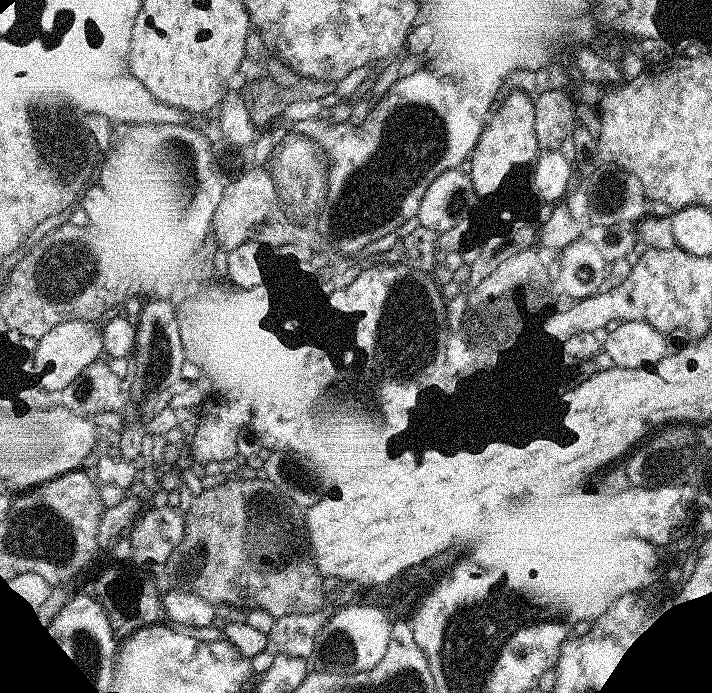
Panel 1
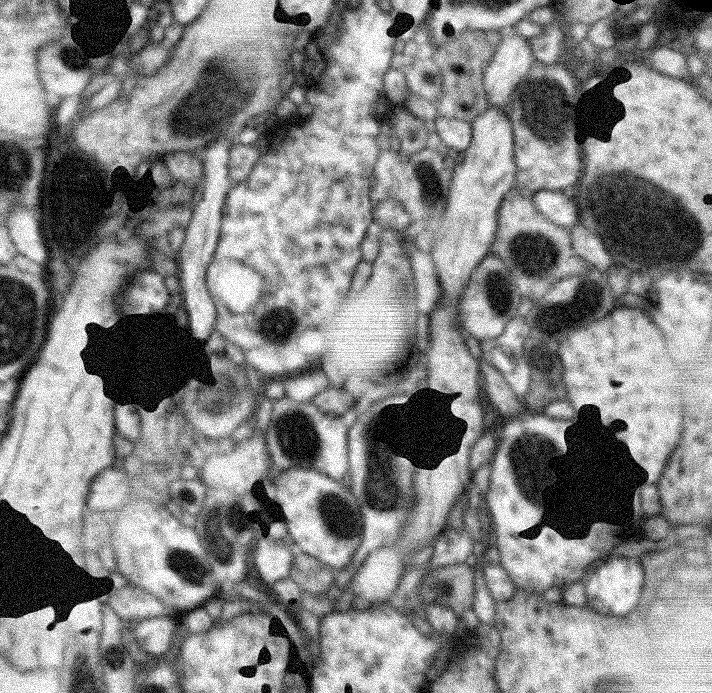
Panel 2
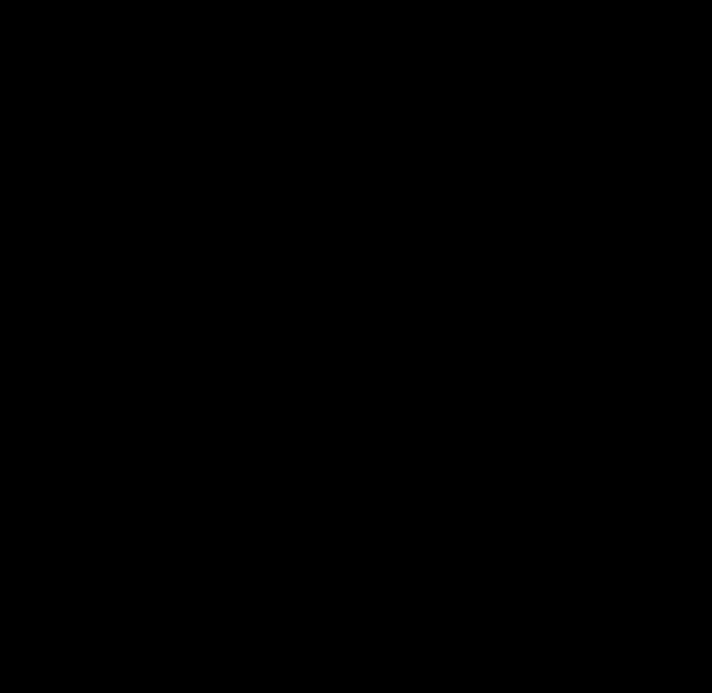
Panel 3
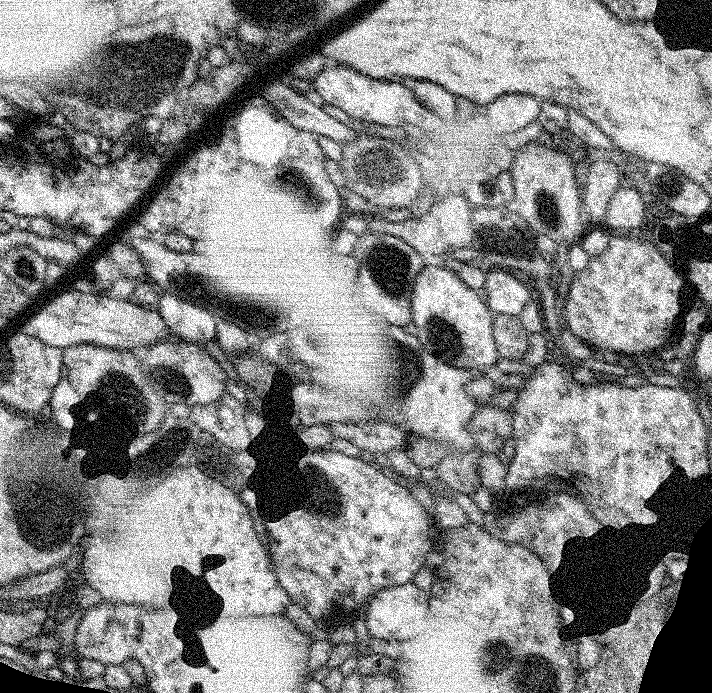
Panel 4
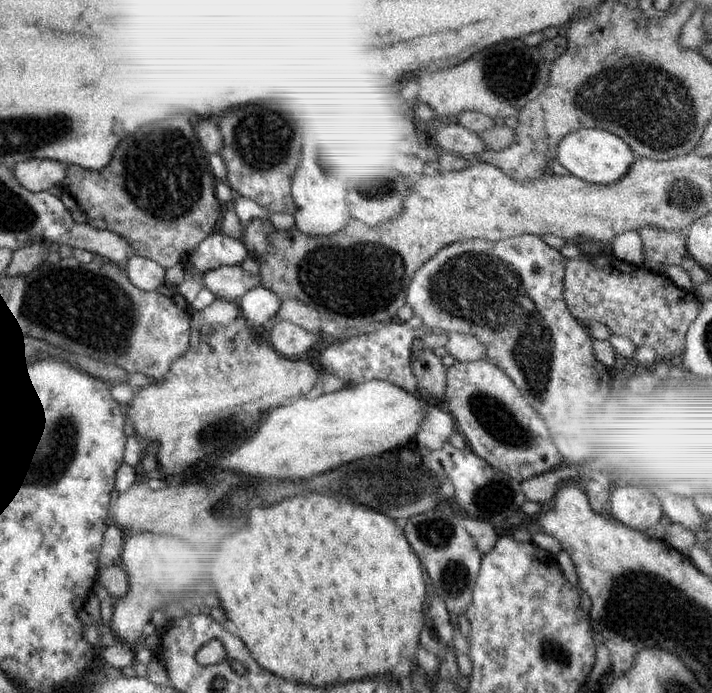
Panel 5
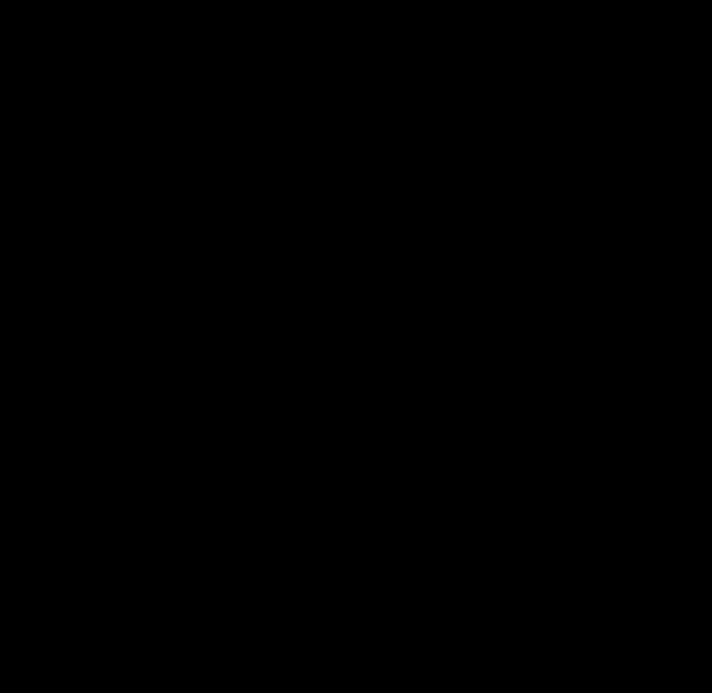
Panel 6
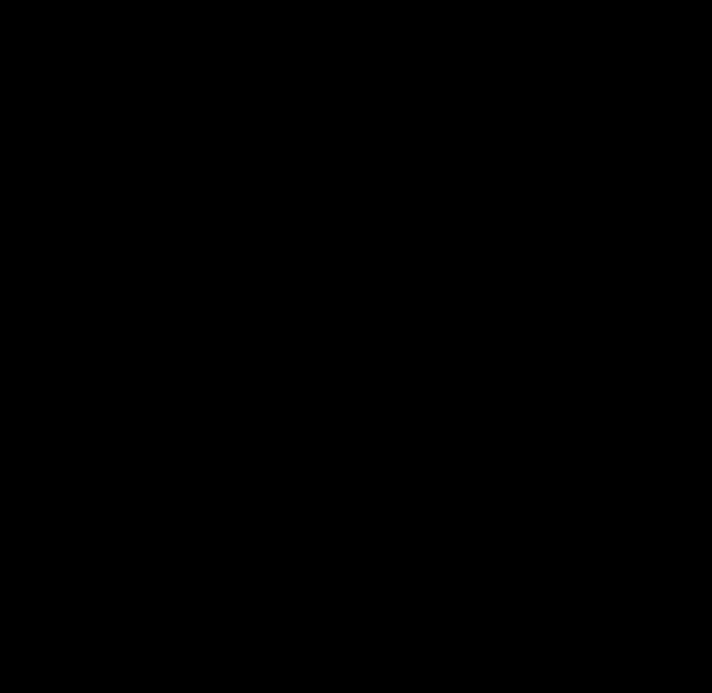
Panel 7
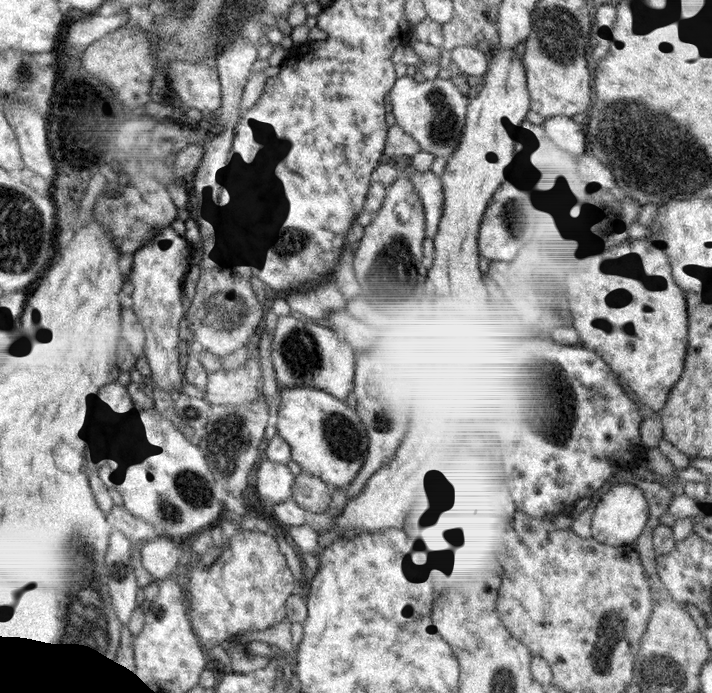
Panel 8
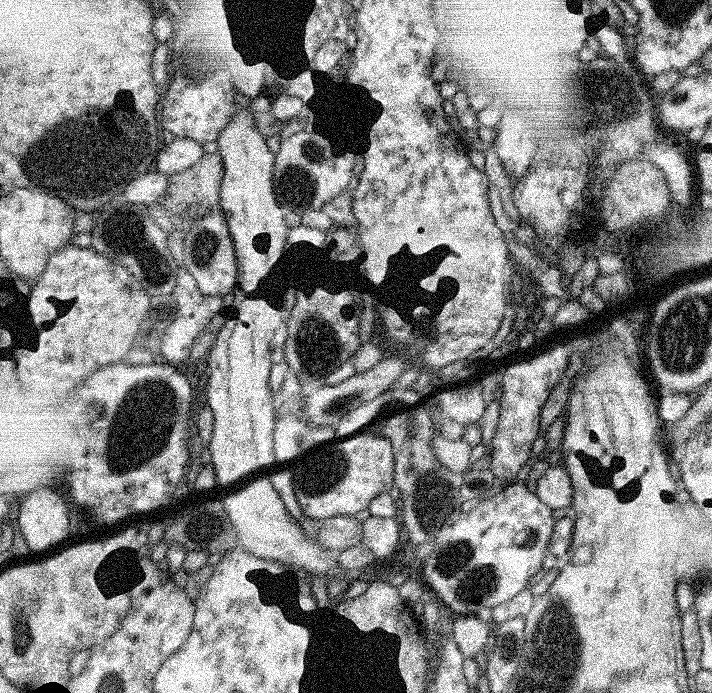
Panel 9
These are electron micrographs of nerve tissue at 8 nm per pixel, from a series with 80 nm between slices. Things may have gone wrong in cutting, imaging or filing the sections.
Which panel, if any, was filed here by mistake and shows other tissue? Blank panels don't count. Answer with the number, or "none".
5

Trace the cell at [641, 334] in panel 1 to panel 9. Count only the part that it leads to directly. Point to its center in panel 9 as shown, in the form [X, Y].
[554, 487]

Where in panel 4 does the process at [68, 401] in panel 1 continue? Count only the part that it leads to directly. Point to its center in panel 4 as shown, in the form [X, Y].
[26, 268]

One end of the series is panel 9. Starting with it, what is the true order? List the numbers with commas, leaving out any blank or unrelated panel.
9, 8, 2, 4, 1

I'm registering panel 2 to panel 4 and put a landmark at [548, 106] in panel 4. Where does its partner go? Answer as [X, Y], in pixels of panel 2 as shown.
[90, 524]

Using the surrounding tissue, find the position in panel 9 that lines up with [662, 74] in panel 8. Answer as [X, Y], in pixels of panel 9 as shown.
[88, 75]

